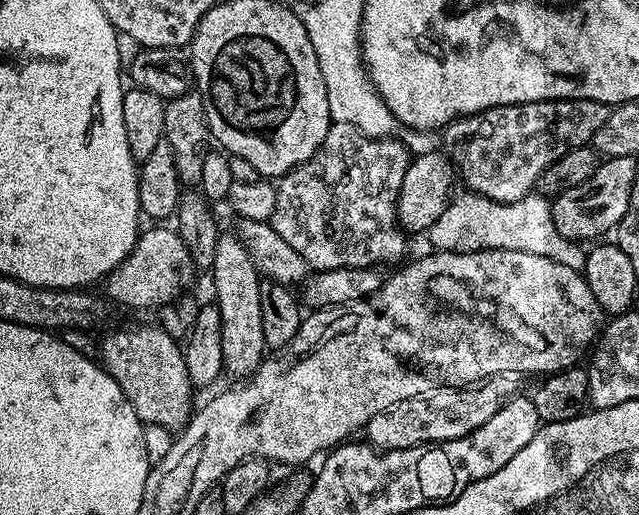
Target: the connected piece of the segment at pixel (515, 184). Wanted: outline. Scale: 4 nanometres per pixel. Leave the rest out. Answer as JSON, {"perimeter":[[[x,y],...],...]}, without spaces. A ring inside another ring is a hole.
{"perimeter":[[[596,100],[531,101],[529,104],[498,105],[483,112],[457,117],[444,126],[442,150],[470,192],[501,203],[515,202],[532,194],[539,176],[557,159],[590,144],[612,108]]]}

